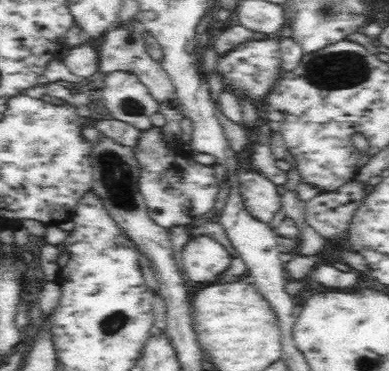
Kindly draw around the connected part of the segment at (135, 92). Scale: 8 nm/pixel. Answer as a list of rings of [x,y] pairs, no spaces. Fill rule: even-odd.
[[[124,71],[105,75],[100,98],[107,107],[108,115],[141,133],[155,129],[150,116],[160,112],[160,103],[149,93],[149,89],[134,75]]]

